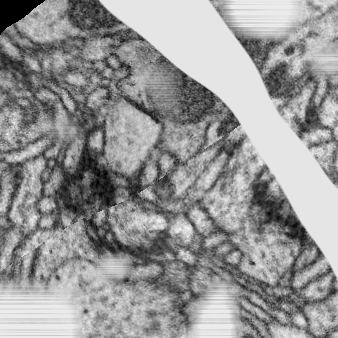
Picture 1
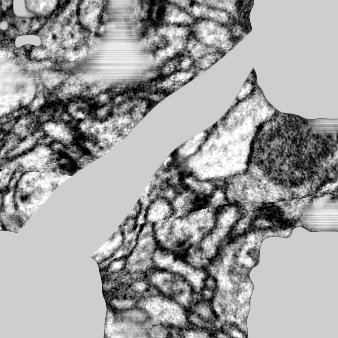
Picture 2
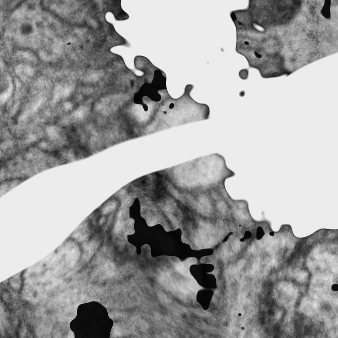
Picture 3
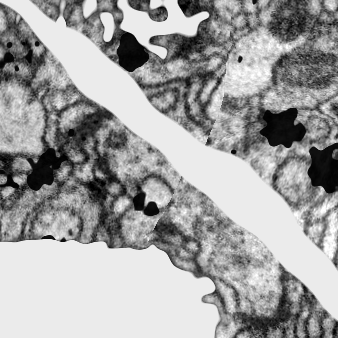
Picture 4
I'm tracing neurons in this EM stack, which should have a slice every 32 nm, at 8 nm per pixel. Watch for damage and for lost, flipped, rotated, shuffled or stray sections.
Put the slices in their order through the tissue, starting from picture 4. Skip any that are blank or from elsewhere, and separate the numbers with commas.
4, 2, 3, 1

